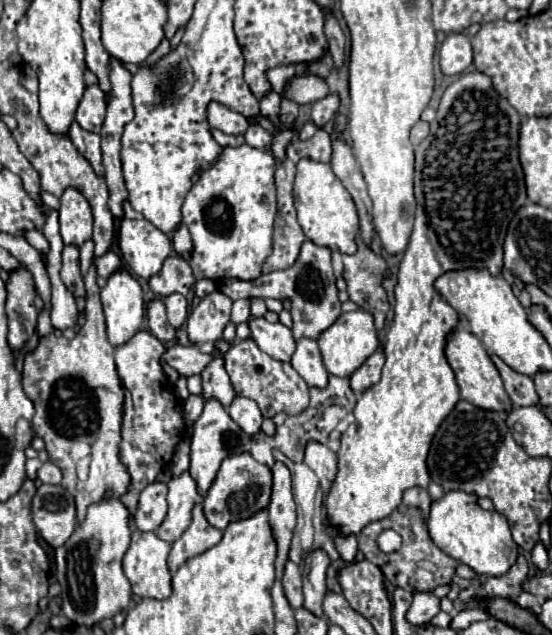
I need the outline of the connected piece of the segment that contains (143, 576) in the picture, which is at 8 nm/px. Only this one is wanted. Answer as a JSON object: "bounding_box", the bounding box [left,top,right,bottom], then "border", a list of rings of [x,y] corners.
{"bounding_box":[124,531,172,599],"border":[[[134,531],[132,543],[124,555],[124,573],[138,597],[166,599],[172,593],[172,575],[166,565],[170,543],[158,539],[156,533]]]}

